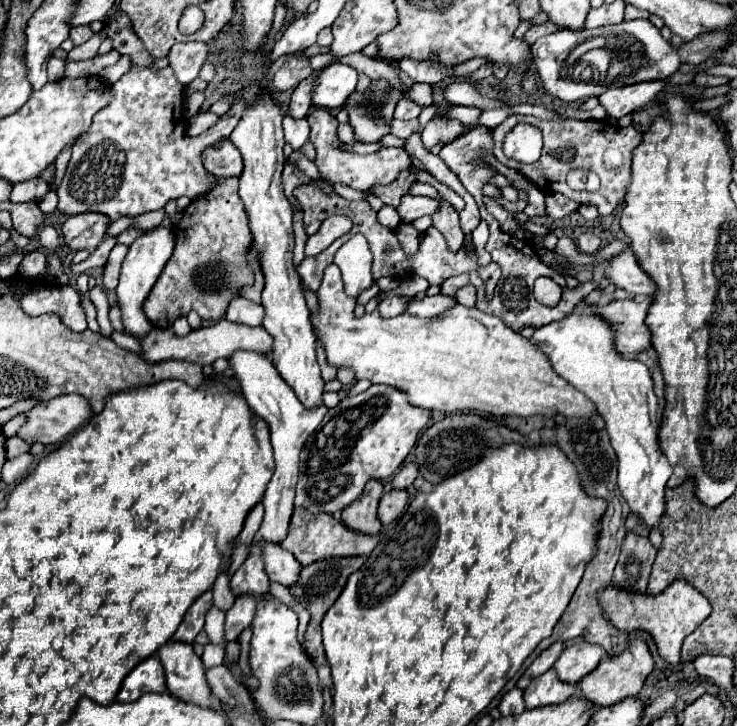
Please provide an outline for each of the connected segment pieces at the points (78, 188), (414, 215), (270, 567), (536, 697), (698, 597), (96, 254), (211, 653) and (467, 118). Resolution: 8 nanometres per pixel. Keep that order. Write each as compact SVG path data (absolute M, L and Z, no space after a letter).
M130 67L130 71L112 85L114 89L114 101L106 105L106 109L100 109L94 115L94 121L90 129L84 133L84 137L74 143L72 149L72 159L68 161L66 173L62 183L56 189L58 195L58 211L66 215L78 215L86 211L102 213L110 221L116 221L124 215L136 217L146 211L156 211L162 209L168 201L178 199L178 197L190 197L196 199L202 193L208 193L216 177L206 173L200 161L200 151L204 151L208 145L216 143L218 139L228 137L234 127L240 121L242 115L242 101L234 103L228 113L224 113L208 131L204 131L200 137L188 137L184 131L184 119L182 111L178 113L180 107L180 95L184 91L182 85L178 85L174 71L170 67L160 69L160 71L150 71L150 69L140 69L140 67Z
M404 195L402 197L402 203L398 207L398 213L400 213L402 223L412 223L414 219L418 219L422 215L432 215L436 207L438 207L438 201L436 199Z
M264 543L262 553L270 581L276 581L284 587L298 583L298 571L302 571L302 565L296 561L292 553L274 543Z
M554 669L548 673L534 677L532 683L524 691L524 703L526 709L536 709L536 707L546 707L546 705L556 705L566 699L570 699L576 693L576 685L562 683Z
M676 581L670 587L664 589L664 593L650 597L650 595L642 595L642 593L630 593L630 591L622 591L616 587L606 587L600 593L600 605L604 607L604 613L610 617L612 625L620 631L648 631L654 639L654 643L658 645L658 653L660 657L670 663L670 665L678 665L680 663L680 647L684 637L688 637L708 615L710 615L710 603L708 599L702 597L702 593L698 589L694 589L692 585L688 585L686 581Z
M106 237L106 239L96 247L96 251L90 253L90 257L88 257L86 261L82 261L80 265L72 263L70 266L71 272L74 274L81 274L88 271L88 269L100 269L100 267L104 267L114 245L116 245L116 239Z
M208 643L204 647L204 653L202 653L202 663L206 669L212 669L214 665L222 665L224 661L224 647L216 645L216 643Z
M454 105L454 107L450 107L446 111L446 117L460 119L468 127L468 131L470 131L470 129L476 127L476 121L478 121L480 113L482 113L482 109L476 109L476 107L458 107L458 105Z

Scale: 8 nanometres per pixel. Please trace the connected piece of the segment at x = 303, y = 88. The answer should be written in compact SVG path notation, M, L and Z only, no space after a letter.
M314 73L304 79L292 93L292 101L290 101L290 107L288 107L288 115L292 115L294 119L302 119L306 117L308 109L310 109L310 97L312 97L312 83L314 83Z

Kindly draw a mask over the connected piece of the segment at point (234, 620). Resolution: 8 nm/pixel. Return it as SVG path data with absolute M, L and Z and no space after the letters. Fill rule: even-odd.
M252 597L236 599L232 609L226 611L226 621L224 621L224 641L226 643L238 639L238 635L250 625L254 611L256 611L256 599Z

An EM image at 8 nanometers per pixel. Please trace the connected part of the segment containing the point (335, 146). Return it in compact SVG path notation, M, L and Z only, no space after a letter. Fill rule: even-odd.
M314 109L308 115L308 123L312 129L312 143L316 147L316 167L320 169L322 177L332 181L332 183L344 183L352 189L358 191L368 191L374 185L388 185L396 179L396 175L404 169L414 169L412 161L408 157L408 153L404 149L396 149L396 147L382 147L378 153L374 155L358 155L358 153L346 153L342 151L342 141L336 135L338 129L338 121L334 115L330 115L330 111L326 109Z

